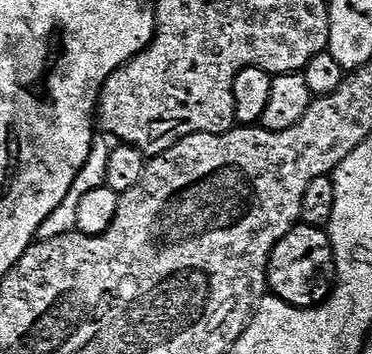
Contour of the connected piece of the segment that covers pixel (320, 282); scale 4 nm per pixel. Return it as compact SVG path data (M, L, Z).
M305 224L293 226L288 236L272 248L266 269L266 284L273 297L293 306L316 306L330 297L335 281L334 249L325 229Z

